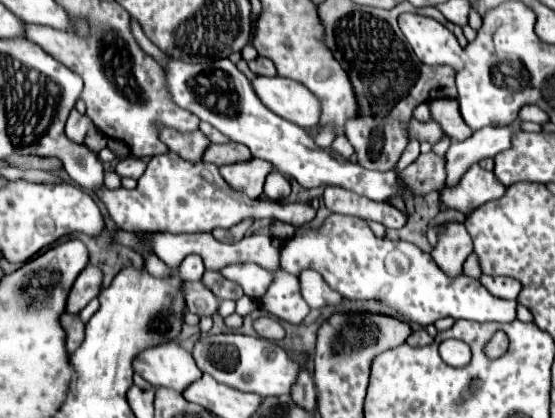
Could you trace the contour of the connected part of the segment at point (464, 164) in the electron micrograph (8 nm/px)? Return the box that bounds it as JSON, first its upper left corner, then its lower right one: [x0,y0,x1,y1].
[445,123,519,187]

